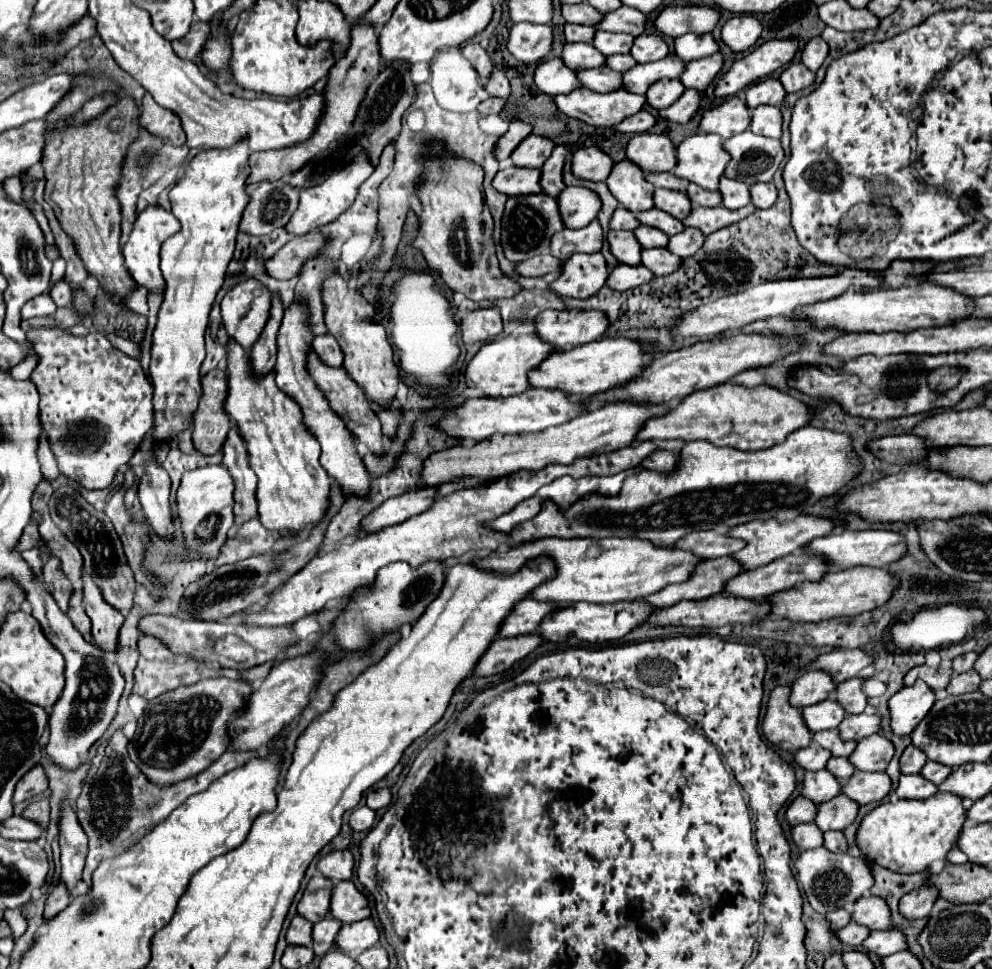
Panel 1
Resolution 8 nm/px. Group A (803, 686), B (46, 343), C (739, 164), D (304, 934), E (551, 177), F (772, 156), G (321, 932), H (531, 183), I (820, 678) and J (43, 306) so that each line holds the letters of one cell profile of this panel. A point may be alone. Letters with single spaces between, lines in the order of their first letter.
A I
B
C F
D
E
G
H
J

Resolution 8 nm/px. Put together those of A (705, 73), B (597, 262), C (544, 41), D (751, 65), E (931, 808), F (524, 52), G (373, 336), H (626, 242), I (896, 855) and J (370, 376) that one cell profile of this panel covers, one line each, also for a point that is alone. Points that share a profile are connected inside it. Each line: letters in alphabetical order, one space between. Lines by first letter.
A
B
C F
D
E I
G J
H

